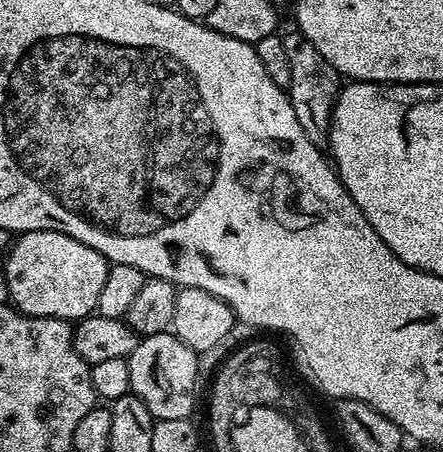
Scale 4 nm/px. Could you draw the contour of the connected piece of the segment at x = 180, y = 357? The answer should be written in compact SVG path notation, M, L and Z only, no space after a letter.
M173 332L148 334L140 337L137 348L133 348L131 355L126 358L131 381L131 393L136 394L149 408L153 417L161 420L181 420L191 418L195 410L195 385L199 382L200 355L189 344L185 344Z

